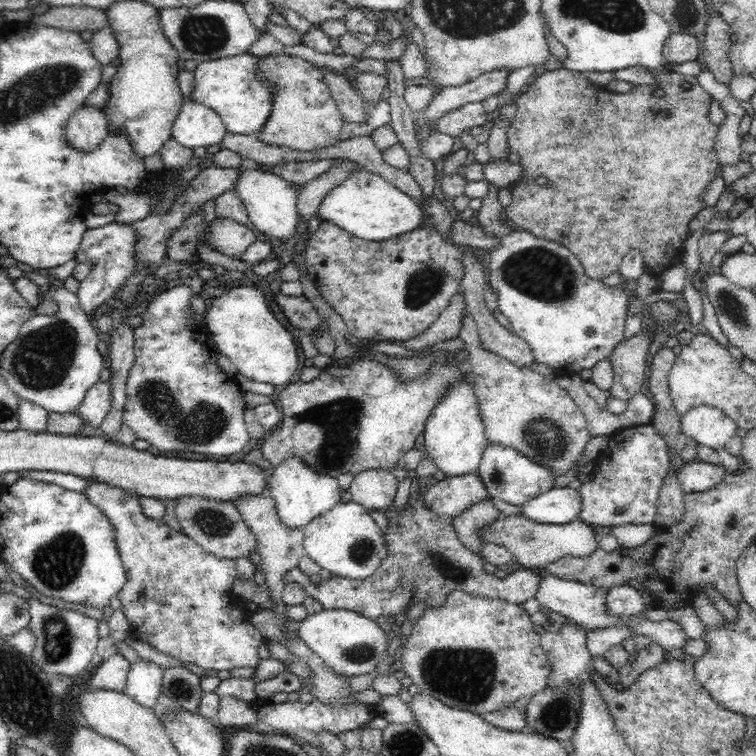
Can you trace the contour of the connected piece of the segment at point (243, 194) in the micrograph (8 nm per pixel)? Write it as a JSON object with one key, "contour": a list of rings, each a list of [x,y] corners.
{"contour":[[[240,169],[239,179],[234,189],[245,206],[249,220],[254,225],[255,230],[282,240],[286,240],[295,234],[298,223],[296,208],[298,191],[292,187],[290,181],[286,181],[274,173],[258,169]]]}

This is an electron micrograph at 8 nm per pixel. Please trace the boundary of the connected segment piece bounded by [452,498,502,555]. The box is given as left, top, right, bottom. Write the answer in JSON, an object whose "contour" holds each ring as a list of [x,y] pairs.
{"contour":[[[489,498],[476,502],[468,510],[464,510],[460,516],[452,519],[455,533],[460,542],[474,555],[480,555],[483,550],[482,539],[478,530],[492,524],[501,515],[498,509],[490,502]]]}

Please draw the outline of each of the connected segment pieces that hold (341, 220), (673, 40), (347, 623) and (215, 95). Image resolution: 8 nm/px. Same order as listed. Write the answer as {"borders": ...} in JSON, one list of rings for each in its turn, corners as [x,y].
{"borders":[[[[364,168],[330,190],[322,199],[317,214],[320,223],[332,223],[348,234],[374,242],[392,239],[406,231],[418,229],[424,222],[424,211],[412,197]]],[[[671,32],[663,44],[663,60],[672,65],[698,60],[701,54],[700,42],[701,39],[690,34]]],[[[322,609],[296,625],[300,640],[341,676],[368,674],[381,660],[389,658],[394,648],[394,644],[388,642],[388,634],[377,622],[351,610]]],[[[247,52],[218,60],[199,62],[194,70],[194,90],[190,101],[199,102],[222,119],[228,132],[254,135],[262,128],[271,111],[276,87],[258,77],[258,56]]]]}

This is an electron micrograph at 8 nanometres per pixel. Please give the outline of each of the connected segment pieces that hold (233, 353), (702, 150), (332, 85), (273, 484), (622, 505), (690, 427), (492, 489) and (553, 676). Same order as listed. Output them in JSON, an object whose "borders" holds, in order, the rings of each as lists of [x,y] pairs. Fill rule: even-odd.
{"borders":[[[[234,287],[220,297],[213,298],[206,308],[206,327],[212,333],[212,339],[219,353],[230,358],[240,376],[246,376],[248,380],[266,382],[281,389],[289,385],[292,376],[298,372],[298,352],[292,334],[275,319],[266,303],[266,298],[254,287]]],[[[566,67],[546,72],[540,77],[535,78],[535,82],[526,87],[517,99],[517,112],[512,124],[508,126],[508,146],[509,154],[512,159],[522,167],[523,177],[516,181],[510,190],[512,192],[512,202],[505,208],[505,214],[508,220],[514,222],[516,227],[522,231],[528,231],[538,238],[545,238],[552,242],[564,245],[580,261],[584,274],[592,280],[604,280],[610,274],[619,270],[619,264],[623,256],[629,251],[638,249],[644,257],[644,266],[646,270],[662,275],[670,268],[672,260],[682,261],[684,254],[684,244],[688,240],[688,234],[691,234],[690,222],[702,210],[702,201],[700,194],[708,188],[708,184],[720,174],[721,164],[718,162],[716,151],[714,151],[714,142],[718,134],[718,125],[715,125],[709,119],[709,108],[713,99],[706,90],[697,82],[694,77],[680,74],[660,74],[656,72],[656,83],[651,85],[633,86],[627,94],[617,94],[608,91],[606,88],[600,88],[589,83],[589,79],[584,73],[570,71]],[[682,84],[690,84],[689,90],[684,90]],[[659,87],[666,94],[662,97],[654,97],[654,90]],[[538,176],[548,178],[549,186],[540,186],[534,183]]],[[[320,69],[325,79],[325,84],[330,89],[336,105],[342,113],[345,122],[352,124],[366,124],[369,113],[362,105],[362,98],[356,95],[344,74],[340,74],[334,70]]],[[[293,457],[276,466],[272,474],[268,475],[269,494],[274,499],[275,509],[284,526],[302,528],[312,522],[314,518],[322,516],[330,508],[340,503],[340,484],[334,477],[318,474],[314,469],[304,465],[302,459]]],[[[652,424],[620,429],[610,435],[609,439],[607,449],[600,453],[596,459],[597,473],[578,488],[578,495],[582,499],[579,519],[601,532],[623,524],[652,525],[657,513],[657,502],[662,484],[670,476],[670,473],[678,472],[685,465],[682,456],[680,453],[670,453],[668,445],[664,443],[664,437],[660,437],[656,433]]],[[[696,406],[681,417],[681,429],[688,438],[694,438],[696,443],[714,450],[725,449],[726,444],[736,435],[737,427],[734,420],[726,417],[721,410],[712,406]]],[[[498,444],[487,446],[476,473],[482,479],[482,485],[488,491],[488,497],[514,504],[514,506],[520,506],[532,498],[550,491],[556,484],[556,477],[549,468],[536,465],[520,452]]],[[[562,624],[555,629],[540,630],[541,649],[550,661],[548,688],[562,688],[566,682],[586,680],[591,654],[587,649],[586,629]]]]}

